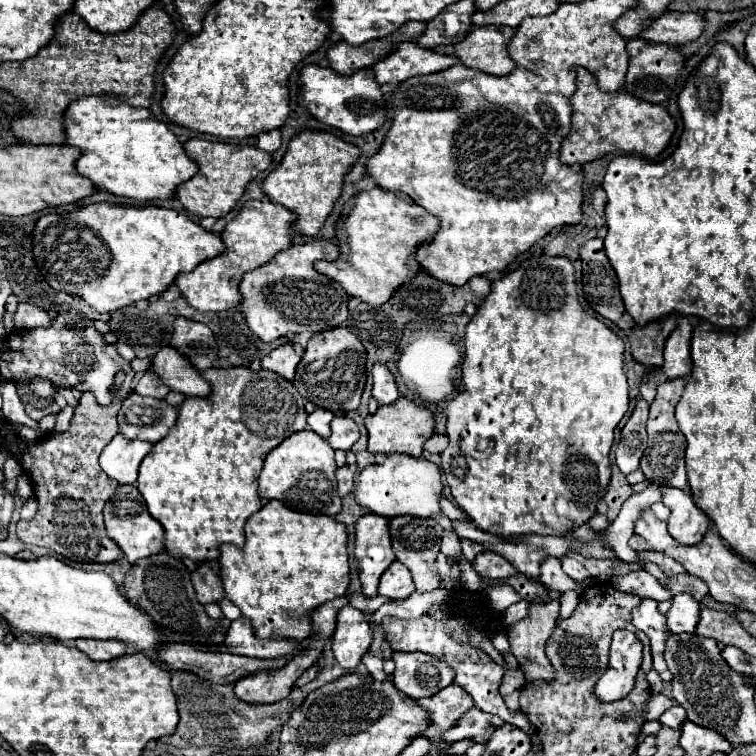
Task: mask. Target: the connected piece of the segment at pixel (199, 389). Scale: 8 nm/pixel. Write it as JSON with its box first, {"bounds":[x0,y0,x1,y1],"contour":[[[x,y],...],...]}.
{"bounds":[152,347,212,397],"contour":[[[172,347],[160,349],[160,353],[152,359],[152,369],[158,373],[164,385],[188,397],[208,397],[208,393],[212,393],[212,387],[202,373],[194,365],[188,365],[188,359],[182,353],[176,353]]]}

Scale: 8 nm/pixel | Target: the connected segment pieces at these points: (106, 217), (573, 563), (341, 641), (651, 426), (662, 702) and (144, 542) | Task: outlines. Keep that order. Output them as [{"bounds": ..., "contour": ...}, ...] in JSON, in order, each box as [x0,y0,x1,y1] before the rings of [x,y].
[{"bounds":[34,203,224,313],"contour":[[[108,203],[86,205],[68,215],[44,215],[34,229],[34,259],[44,279],[64,293],[82,297],[100,313],[118,311],[140,299],[164,293],[182,271],[192,271],[206,259],[224,253],[224,243],[214,233],[202,229],[188,215],[162,207],[120,207]]]},{"bounds":[562,557,590,583],"contour":[[[564,557],[564,559],[562,559],[562,569],[564,569],[564,573],[566,573],[570,579],[574,579],[576,583],[584,581],[584,579],[590,575],[574,557]]]},{"bounds":[332,607,374,669],"contour":[[[354,607],[340,609],[332,637],[332,651],[342,667],[354,669],[360,663],[360,657],[368,653],[372,639],[374,631],[364,611]]]},{"bounds":[640,377,686,485],"contour":[[[678,377],[678,379],[670,379],[666,383],[662,383],[658,387],[656,399],[650,405],[650,417],[648,417],[648,449],[642,457],[640,469],[644,471],[646,479],[654,485],[670,485],[672,479],[676,477],[676,473],[686,473],[686,465],[684,465],[684,449],[686,449],[686,439],[682,435],[682,431],[678,429],[678,423],[674,419],[674,407],[682,397],[686,379]]]},{"bounds":[646,693,674,721],"contour":[[[664,693],[652,695],[652,699],[650,699],[648,705],[646,705],[646,719],[648,719],[648,721],[660,719],[660,715],[662,715],[666,709],[670,709],[672,705],[674,705],[674,699],[672,699],[672,697],[668,697],[668,695],[664,695]]]},{"bounds":[104,485,164,563],"contour":[[[118,485],[116,493],[104,505],[104,525],[108,537],[124,551],[124,557],[130,563],[164,551],[164,529],[152,515],[148,515],[148,509],[136,485]]]}]

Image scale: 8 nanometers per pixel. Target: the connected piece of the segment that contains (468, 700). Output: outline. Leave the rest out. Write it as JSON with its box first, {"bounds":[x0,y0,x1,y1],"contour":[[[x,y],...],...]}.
{"bounds":[418,683,474,749],"contour":[[[452,683],[444,689],[440,689],[440,693],[432,695],[432,697],[426,697],[426,699],[420,699],[418,701],[428,713],[430,713],[430,727],[424,731],[426,737],[430,737],[438,749],[446,749],[448,745],[440,741],[440,733],[450,729],[458,717],[462,717],[468,709],[474,707],[474,701],[472,697],[468,697],[468,693],[464,693],[464,689],[460,689],[460,685]]]}

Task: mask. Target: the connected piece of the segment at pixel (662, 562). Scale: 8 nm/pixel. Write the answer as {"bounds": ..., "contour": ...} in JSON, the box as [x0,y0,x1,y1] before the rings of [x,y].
{"bounds":[644,551,686,577],"contour":[[[652,551],[652,553],[644,553],[644,557],[648,557],[650,561],[654,561],[668,577],[676,577],[676,575],[682,575],[682,573],[686,573],[686,569],[676,561],[676,559],[672,559],[672,557],[668,557],[666,553],[660,553],[660,551]]]}

